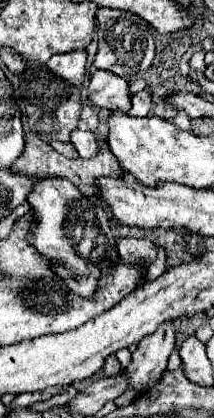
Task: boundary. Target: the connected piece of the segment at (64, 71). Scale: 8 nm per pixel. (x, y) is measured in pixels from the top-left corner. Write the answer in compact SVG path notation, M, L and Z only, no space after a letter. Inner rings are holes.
M73 50L65 54L55 54L47 66L61 78L69 80L75 86L81 86L85 80L85 62L87 62L87 52L85 50Z

